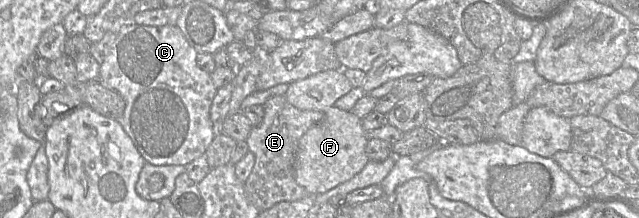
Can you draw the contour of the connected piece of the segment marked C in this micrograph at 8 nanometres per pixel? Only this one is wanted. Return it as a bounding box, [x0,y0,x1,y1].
[98,23,218,166]

